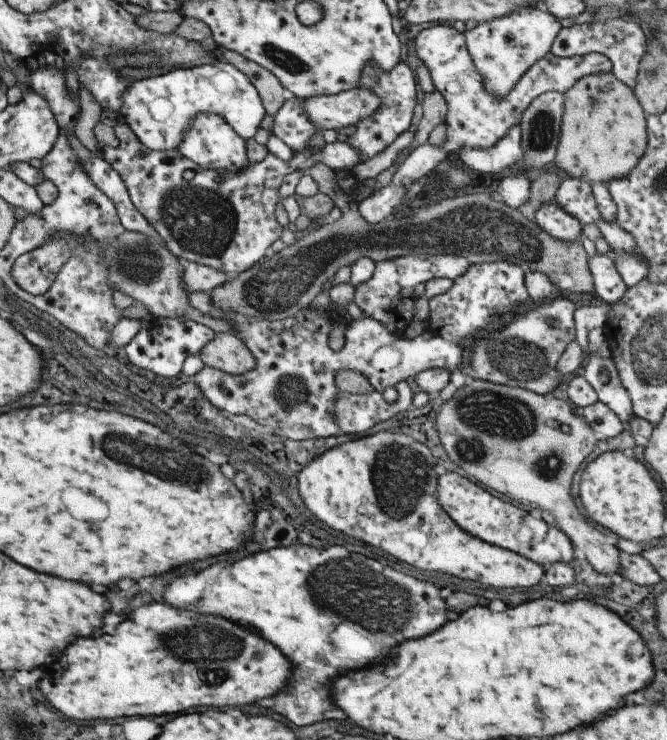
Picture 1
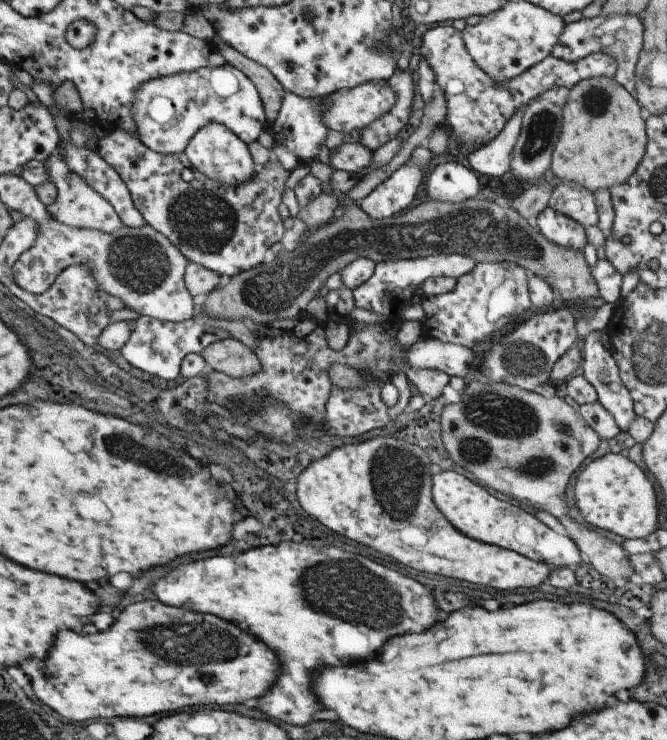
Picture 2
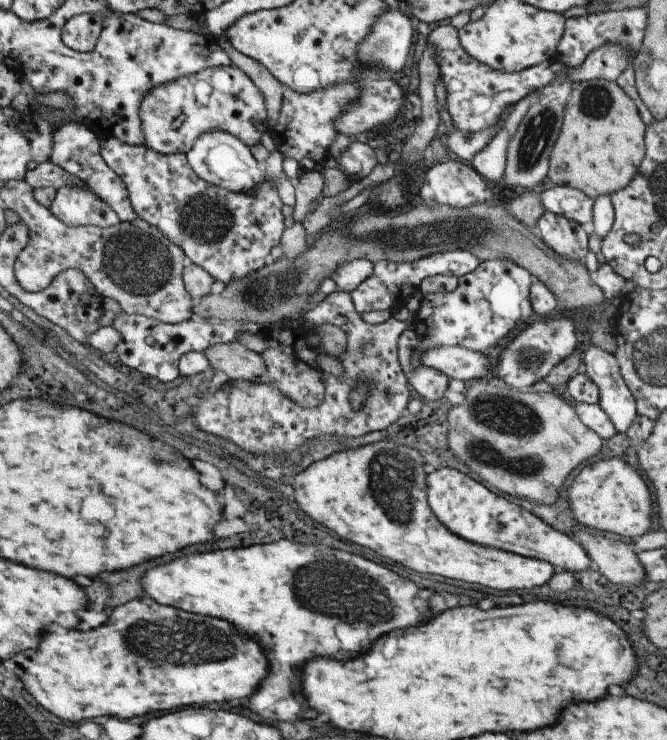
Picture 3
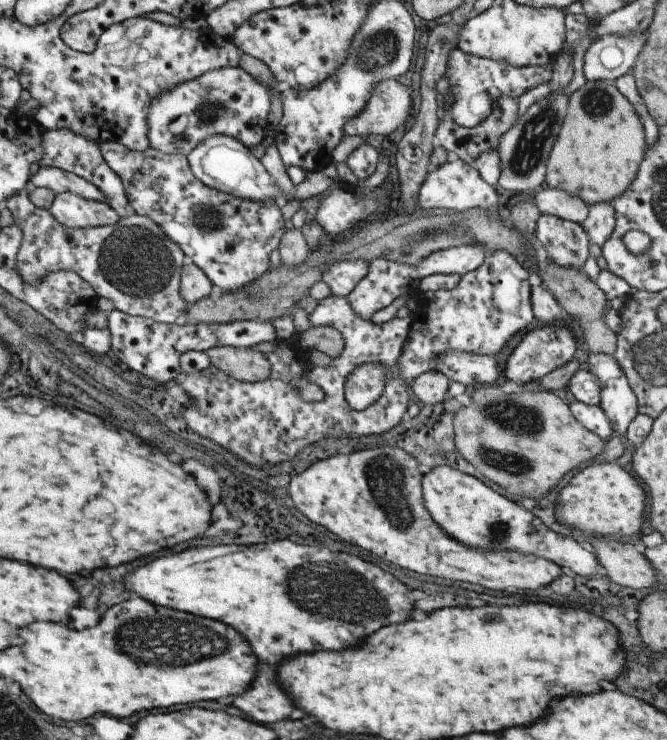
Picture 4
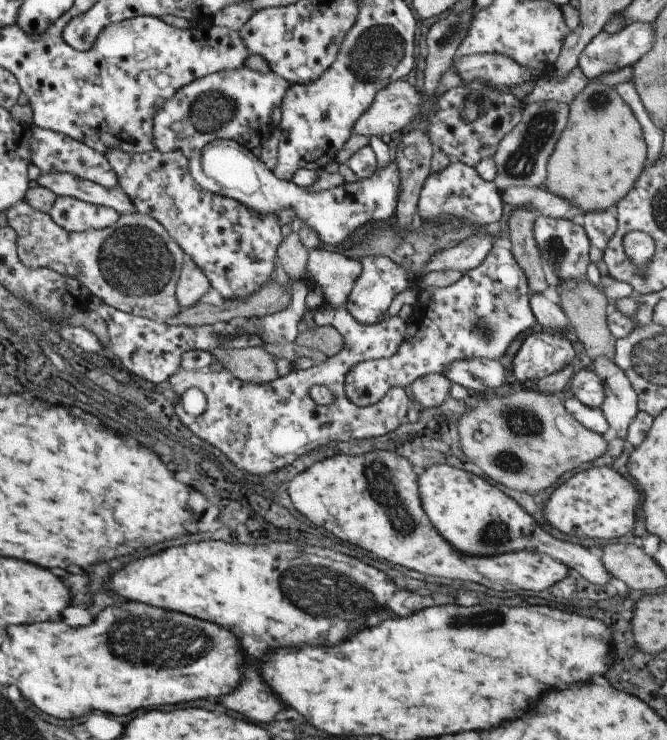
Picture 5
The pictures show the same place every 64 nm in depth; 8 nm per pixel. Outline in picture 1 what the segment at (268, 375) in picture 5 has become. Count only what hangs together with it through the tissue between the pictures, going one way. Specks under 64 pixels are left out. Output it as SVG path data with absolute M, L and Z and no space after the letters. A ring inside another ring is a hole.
M217 334L217 338L201 348L199 356L205 368L209 366L231 376L247 374L257 366L257 360L249 352L249 348L233 334Z

